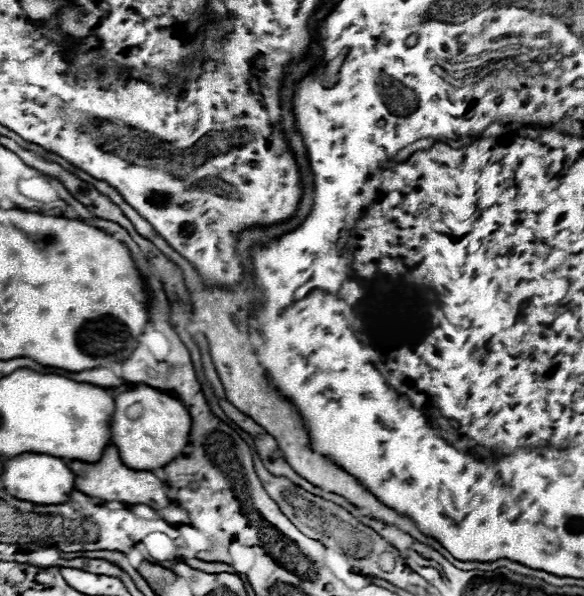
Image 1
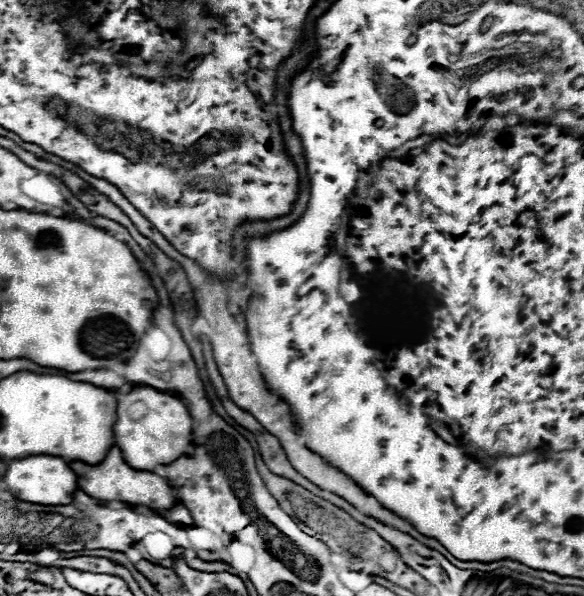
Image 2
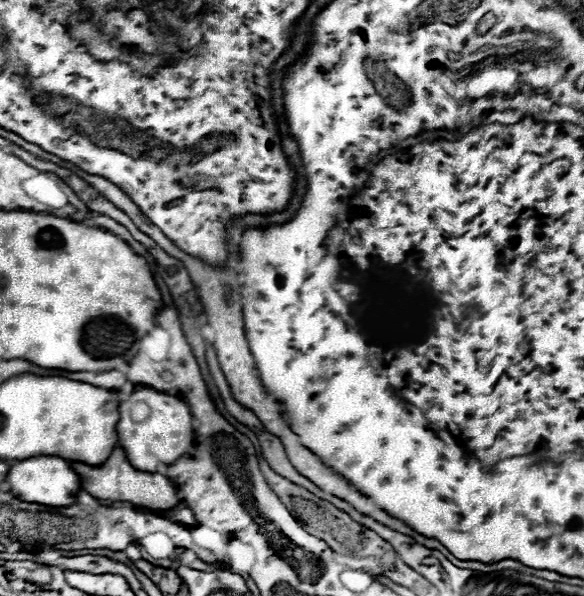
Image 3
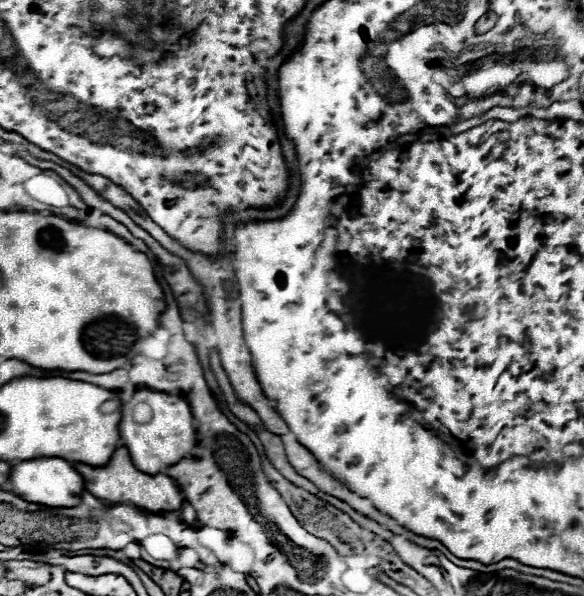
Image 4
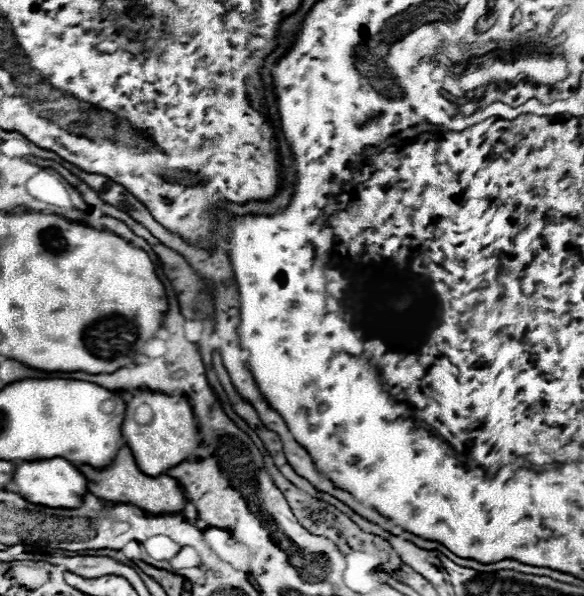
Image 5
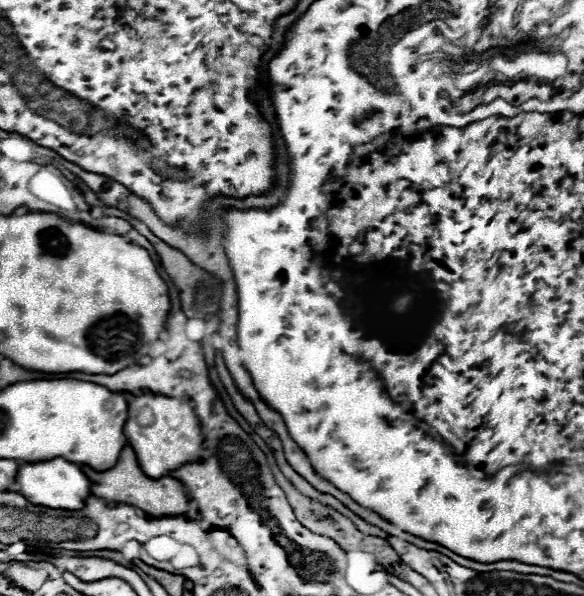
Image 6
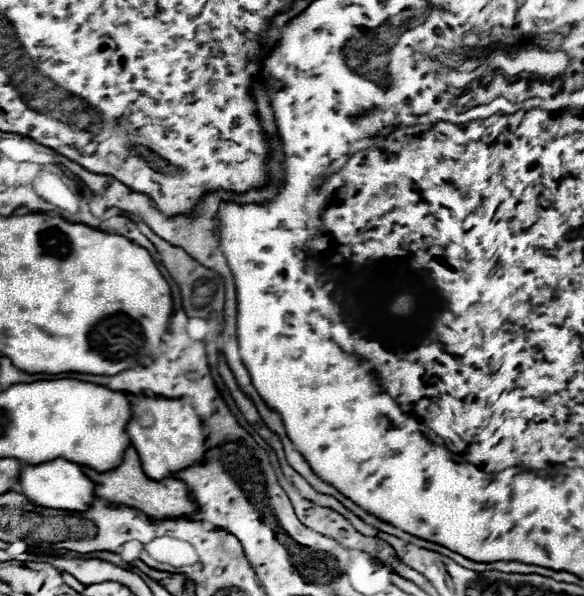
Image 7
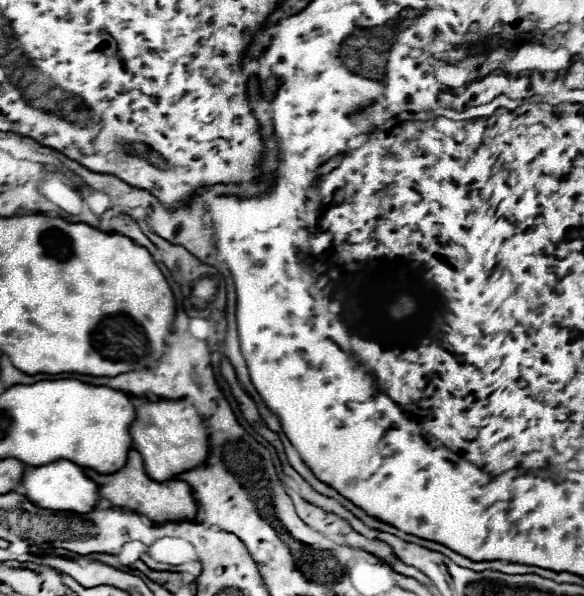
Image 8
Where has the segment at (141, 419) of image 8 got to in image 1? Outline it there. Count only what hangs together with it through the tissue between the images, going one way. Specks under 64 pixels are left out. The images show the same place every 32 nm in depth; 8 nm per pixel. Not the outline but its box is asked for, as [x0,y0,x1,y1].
[110,384,192,470]

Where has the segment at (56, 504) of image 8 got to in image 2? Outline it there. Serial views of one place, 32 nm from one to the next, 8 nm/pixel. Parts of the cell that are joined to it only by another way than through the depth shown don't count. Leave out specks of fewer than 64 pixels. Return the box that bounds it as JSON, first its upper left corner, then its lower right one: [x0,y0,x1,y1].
[4,456,78,506]

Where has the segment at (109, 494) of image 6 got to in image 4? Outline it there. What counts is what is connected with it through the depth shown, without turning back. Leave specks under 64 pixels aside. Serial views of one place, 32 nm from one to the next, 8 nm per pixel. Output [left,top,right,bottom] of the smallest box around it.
[74,446,184,514]

